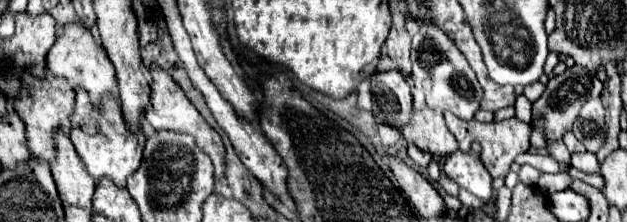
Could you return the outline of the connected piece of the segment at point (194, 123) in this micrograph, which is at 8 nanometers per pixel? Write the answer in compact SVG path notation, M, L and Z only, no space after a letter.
M150 67L150 75L152 75L152 95L150 95L150 103L146 107L146 119L148 123L154 127L154 131L178 131L178 133L186 133L192 135L194 141L198 143L200 151L204 151L216 169L216 177L224 177L226 173L226 151L222 145L220 135L204 121L204 117L196 111L196 107L190 103L190 99L184 95L184 91L172 81L172 77L162 71L160 67Z

